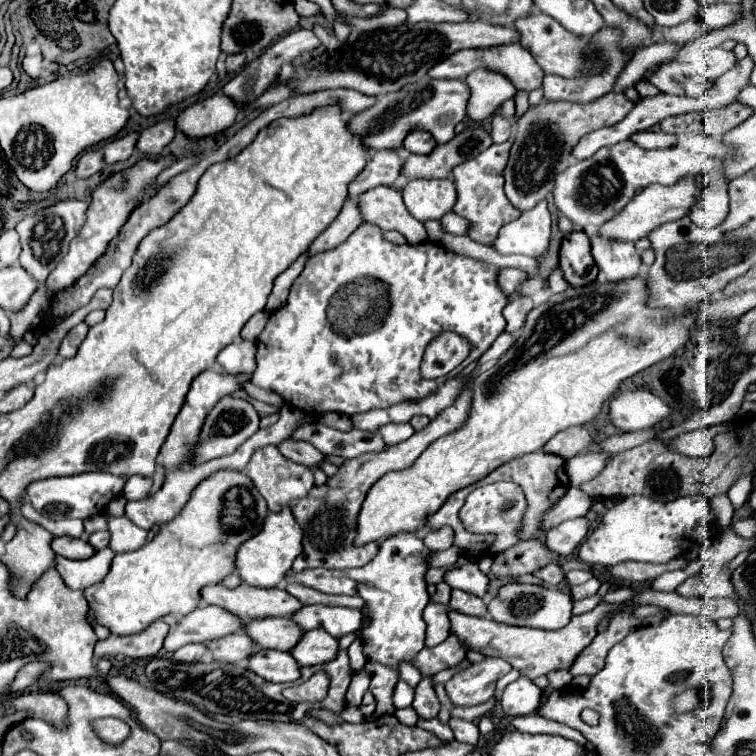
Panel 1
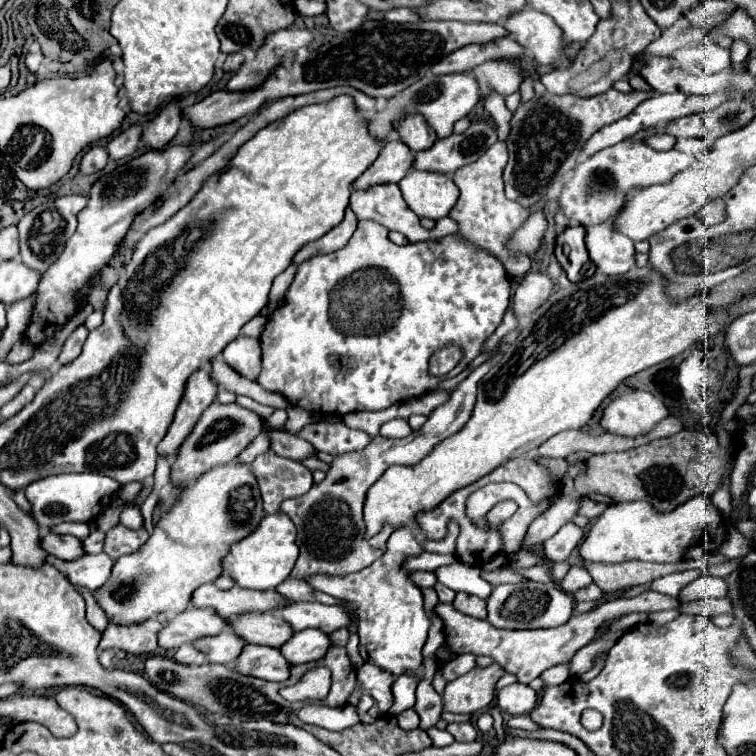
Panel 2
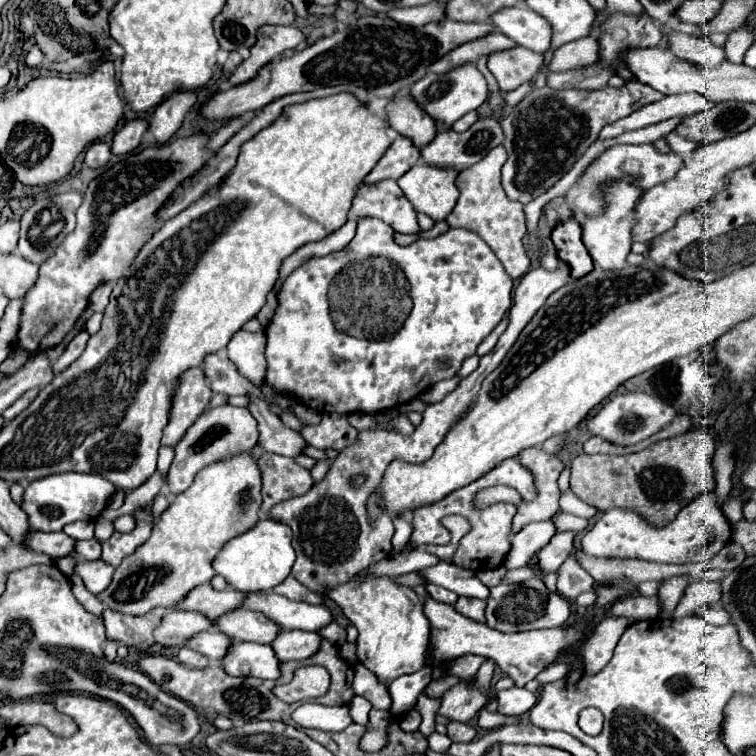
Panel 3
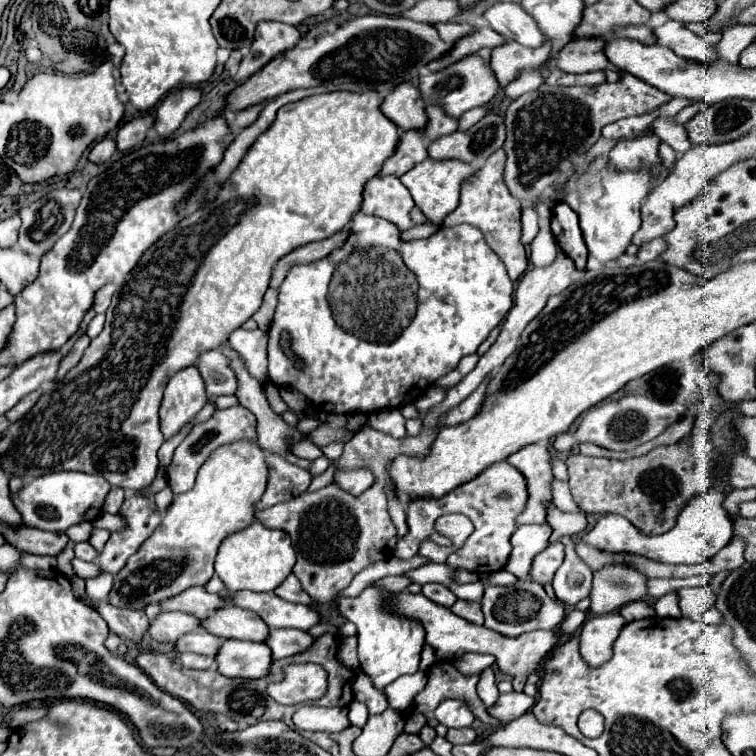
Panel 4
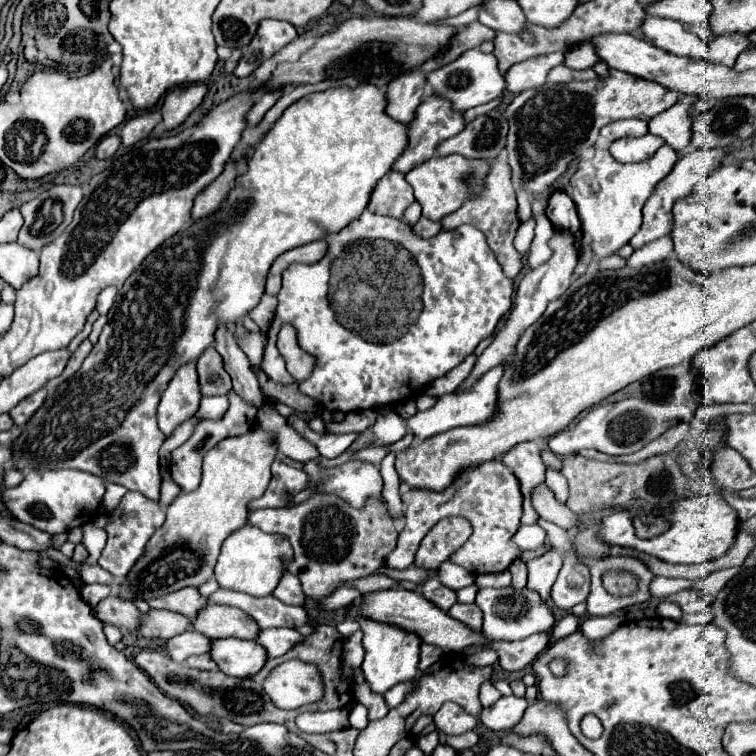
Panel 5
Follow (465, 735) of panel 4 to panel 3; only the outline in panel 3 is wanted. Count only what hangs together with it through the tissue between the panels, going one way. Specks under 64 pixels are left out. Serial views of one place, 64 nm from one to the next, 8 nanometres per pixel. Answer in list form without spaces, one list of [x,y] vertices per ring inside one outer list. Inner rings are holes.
[[[448,724],[448,738],[452,742],[470,742],[476,736],[476,730],[468,724]]]

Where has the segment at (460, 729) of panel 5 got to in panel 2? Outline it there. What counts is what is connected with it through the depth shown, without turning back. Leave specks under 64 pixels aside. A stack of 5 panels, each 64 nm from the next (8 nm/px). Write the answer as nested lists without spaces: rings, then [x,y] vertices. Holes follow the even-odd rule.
[[[492,664],[490,668],[474,668],[472,672],[452,680],[446,684],[442,700],[444,700],[444,710],[452,714],[474,714],[480,708],[488,708],[494,700],[494,684],[498,678],[504,674],[504,670],[498,664]]]

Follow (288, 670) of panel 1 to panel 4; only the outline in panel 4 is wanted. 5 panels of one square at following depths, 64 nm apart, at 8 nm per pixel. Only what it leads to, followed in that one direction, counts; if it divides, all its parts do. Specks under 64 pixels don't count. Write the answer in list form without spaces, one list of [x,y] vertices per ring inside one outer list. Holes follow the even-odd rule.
[[[224,640],[216,662],[218,670],[228,678],[262,678],[268,674],[272,656],[264,642]]]

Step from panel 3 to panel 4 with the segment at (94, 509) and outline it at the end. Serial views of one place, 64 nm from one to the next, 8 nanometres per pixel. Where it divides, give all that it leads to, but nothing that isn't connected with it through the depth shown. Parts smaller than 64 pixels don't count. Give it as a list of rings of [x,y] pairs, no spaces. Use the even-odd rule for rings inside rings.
[[[48,472],[24,484],[18,492],[10,492],[16,510],[22,514],[24,524],[50,532],[66,532],[70,526],[84,520],[96,520],[102,512],[102,502],[112,486],[102,476],[84,472]]]

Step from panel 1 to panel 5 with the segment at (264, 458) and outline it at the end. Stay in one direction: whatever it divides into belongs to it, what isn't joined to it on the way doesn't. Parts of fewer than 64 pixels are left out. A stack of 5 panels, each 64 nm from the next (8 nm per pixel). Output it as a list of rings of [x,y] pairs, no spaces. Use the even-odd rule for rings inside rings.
[[[276,460],[272,464],[272,480],[264,492],[264,496],[252,500],[248,504],[248,510],[260,510],[260,508],[282,508],[286,506],[292,496],[302,492],[308,484],[308,476],[304,470],[286,466],[284,462]]]

